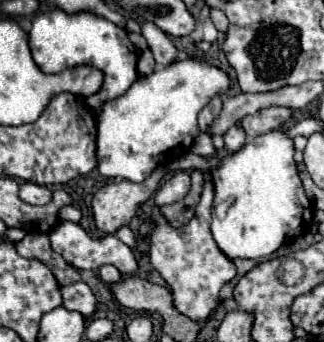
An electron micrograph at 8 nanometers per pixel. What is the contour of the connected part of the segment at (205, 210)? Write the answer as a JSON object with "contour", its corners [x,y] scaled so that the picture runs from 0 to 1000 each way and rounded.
{"contour":[[[633,526],[627,538],[627,561],[620,561],[620,585],[602,608],[602,637],[590,637],[565,667],[534,667],[515,637],[503,637],[491,602],[472,608],[466,620],[466,643],[472,643],[472,678],[466,678],[466,708],[460,708],[460,754],[472,760],[472,784],[497,801],[497,813],[515,825],[515,836],[534,854],[540,871],[540,895],[559,918],[596,930],[596,936],[633,936],[651,924],[651,912],[670,901],[676,889],[676,848],[694,825],[707,825],[713,813],[725,813],[725,778],[719,766],[676,731],[676,719],[664,713],[645,655],[651,655],[651,596],[657,596],[657,538],[645,526]]]}

